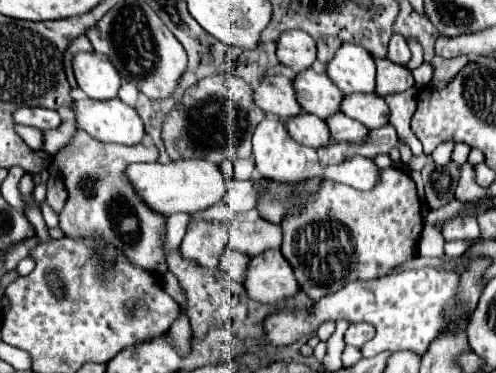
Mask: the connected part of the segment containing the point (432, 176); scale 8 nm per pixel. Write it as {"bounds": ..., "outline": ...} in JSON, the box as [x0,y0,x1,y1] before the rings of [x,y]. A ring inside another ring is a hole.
{"bounds":[422,142,470,210],"outline":[[[458,142],[452,152],[452,158],[446,166],[428,164],[422,168],[426,202],[432,210],[442,208],[444,204],[452,202],[452,194],[454,194],[458,178],[460,178],[460,166],[468,160],[468,154],[470,154],[470,146]]]}

